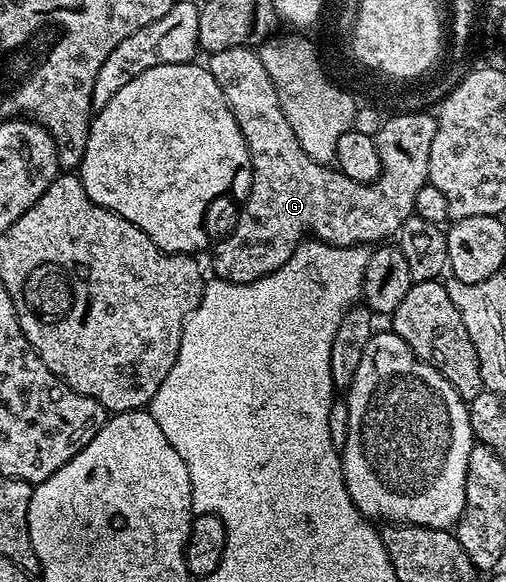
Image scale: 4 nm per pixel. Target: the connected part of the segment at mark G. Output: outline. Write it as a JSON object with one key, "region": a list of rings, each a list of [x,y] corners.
{"region":[[[233,46],[229,50],[210,53],[206,59],[205,67],[213,74],[217,86],[221,86],[221,94],[225,94],[225,102],[245,138],[251,159],[251,189],[242,201],[243,209],[235,220],[235,229],[216,246],[211,256],[214,275],[218,279],[248,284],[273,274],[289,262],[291,255],[303,243],[305,234],[344,248],[354,244],[371,246],[398,233],[400,226],[414,213],[417,190],[429,183],[429,150],[433,146],[436,122],[430,111],[400,111],[399,116],[388,115],[374,137],[377,154],[381,154],[381,174],[371,184],[353,182],[353,178],[338,168],[319,164],[301,150],[301,142],[297,142],[297,134],[293,134],[283,113],[273,78],[269,78],[269,70],[265,70],[265,62],[261,62],[254,47]]]}

